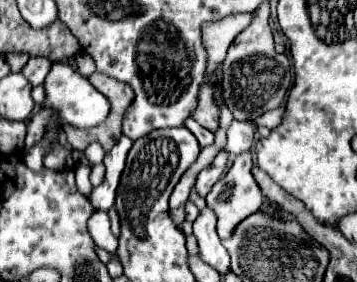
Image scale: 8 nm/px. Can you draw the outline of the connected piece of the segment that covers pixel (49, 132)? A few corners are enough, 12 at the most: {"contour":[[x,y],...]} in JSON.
{"contour":[[67,61],[51,65],[41,109],[43,137],[21,153],[33,171],[57,145],[59,129],[89,129],[111,103]]}

